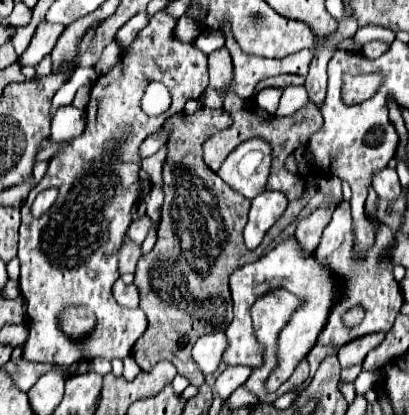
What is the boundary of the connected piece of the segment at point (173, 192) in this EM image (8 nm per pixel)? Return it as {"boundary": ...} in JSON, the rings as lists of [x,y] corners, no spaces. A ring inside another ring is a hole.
{"boundary":[[[201,107],[197,113],[193,113],[189,117],[179,113],[179,115],[171,117],[169,121],[165,121],[165,125],[163,125],[163,129],[171,131],[171,137],[167,141],[169,155],[167,155],[167,161],[165,161],[165,167],[163,167],[163,181],[165,181],[163,221],[161,221],[161,227],[159,227],[159,237],[157,237],[155,247],[139,259],[137,269],[135,269],[135,285],[137,285],[139,295],[141,295],[141,309],[145,311],[145,315],[149,319],[149,325],[147,325],[143,337],[137,341],[137,345],[133,345],[133,351],[131,351],[131,357],[137,361],[141,371],[149,371],[149,369],[153,369],[155,363],[167,359],[175,365],[179,375],[183,375],[187,379],[193,379],[193,377],[203,379],[201,369],[197,367],[197,363],[191,357],[191,347],[195,345],[195,341],[201,335],[207,335],[207,333],[213,333],[213,331],[225,331],[227,325],[233,321],[233,301],[231,301],[231,291],[229,291],[229,275],[235,269],[241,269],[243,265],[257,261],[263,255],[263,251],[267,249],[267,245],[289,223],[293,223],[297,213],[305,207],[309,197],[313,197],[315,191],[317,191],[311,183],[307,183],[305,195],[297,201],[291,201],[287,205],[285,213],[267,231],[261,245],[255,251],[249,251],[243,243],[243,227],[247,223],[247,213],[249,213],[251,201],[241,197],[237,191],[233,191],[225,181],[213,181],[215,173],[203,163],[203,157],[201,157],[201,163],[199,163],[199,155],[203,153],[203,149],[201,149],[203,141],[209,139],[211,135],[215,135],[215,131],[227,129],[229,125],[231,125],[231,119],[222,108],[212,109],[209,107]],[[173,209],[195,209],[195,211],[187,213],[189,215],[187,223],[181,221],[181,227],[177,227],[177,221],[173,217]],[[193,221],[197,221],[197,227],[189,227]]]}

